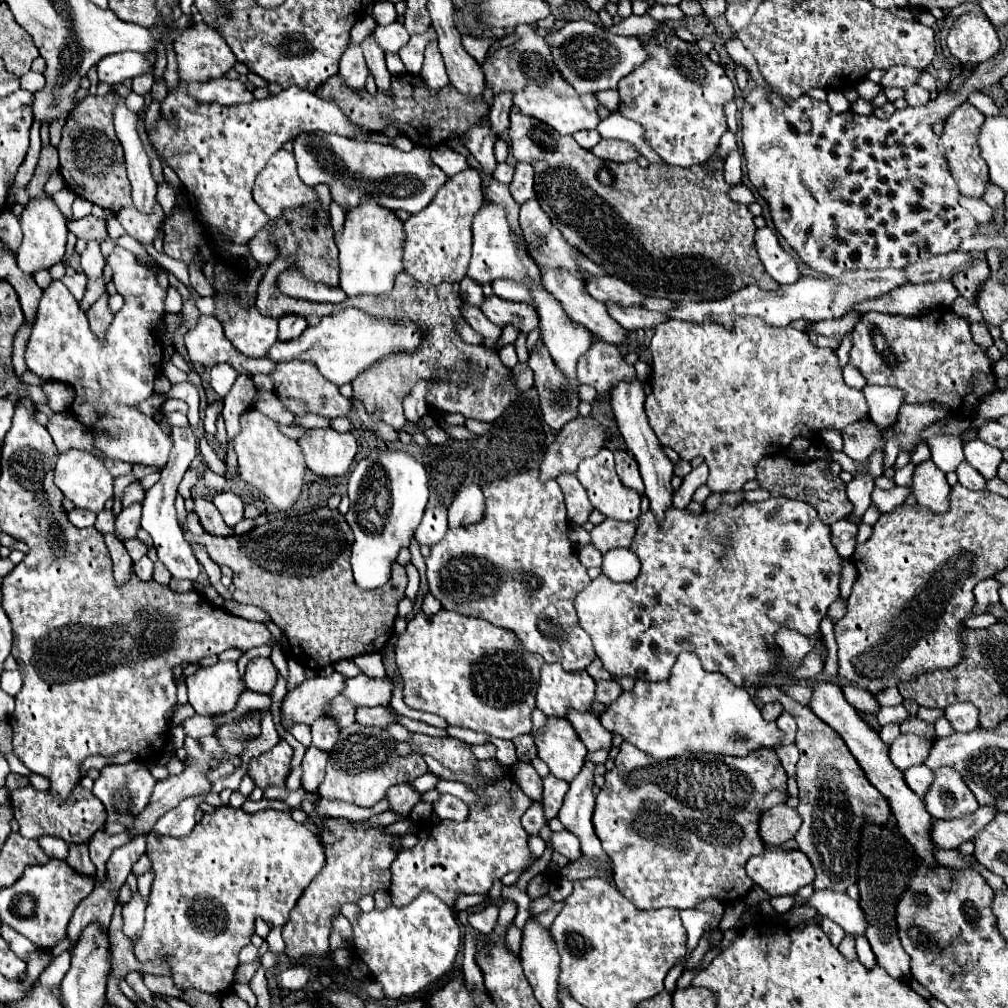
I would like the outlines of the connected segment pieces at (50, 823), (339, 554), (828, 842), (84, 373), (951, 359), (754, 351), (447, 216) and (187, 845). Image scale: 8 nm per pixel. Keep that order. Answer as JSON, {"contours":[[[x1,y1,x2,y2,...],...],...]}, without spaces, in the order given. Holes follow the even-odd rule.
{"contours":[[[31,785,11,791,11,807,13,815,19,823,19,833,27,839,37,839,43,835,59,837,67,843,85,843,91,839,91,835,105,825,105,807,103,803,87,789,77,785,73,789,71,799,59,799,53,797,49,791,37,791]],[[321,507,311,513,287,519,267,521,265,525,253,527,245,535,231,535,231,537,217,537,217,535,201,535,193,537,187,535,189,541,203,543,209,551,209,557,217,565,227,565,233,571,233,597,239,603,249,603,261,607,271,621,285,633,291,655,297,663,307,669,323,669,339,659,353,659,363,653,381,653,387,641,393,637,393,619,397,617,397,603,403,599,403,591,407,587,407,575,403,565,395,561,391,579,387,585,367,591,361,589,351,571,351,545,353,545,353,531,339,509]],[[761,685,755,689,759,701,779,701,787,713,797,721,795,745,799,749,797,761,797,785,799,785,799,807,797,813,803,819,803,825,795,837,799,849,809,857,815,869,815,889,833,889,845,891,851,883,857,881,857,839,859,829,865,819,873,823,887,823,891,817,887,799,867,781,855,757,847,751,843,739,827,725,807,705,801,705,787,695,783,695,773,685]],[[115,247,107,255,107,265,113,269,112,282,119,294,123,291,125,304,109,325,105,339,99,339,91,331,87,315,69,289,61,281,51,281,39,303,25,349,25,363,29,371,44,381,61,381,73,387,75,401,71,413,83,427,93,431,95,447,105,457,163,471,173,449,173,439,151,415,141,413,137,405,153,395,155,377,163,367,163,345,153,335,151,323,165,315,165,291,157,285,155,271,139,263,123,247]],[[949,309,931,312,935,313,923,317,899,317,899,315,885,315,877,311,865,313,851,331,853,349,849,353,849,363,859,367,861,375,867,379,869,385,889,385,905,391,903,397,905,403,939,401,951,407,951,411,955,413,963,411,969,417,977,417,975,411,981,397,995,391,993,365,987,359,987,353,971,339,967,319]],[[669,319,655,327,651,339,653,393,647,395,645,413,661,445,673,447,681,459,703,455,709,463,707,487,711,493,741,491,743,483,755,479,755,463,767,455,779,455,795,437,815,439,823,427,843,429,867,415,861,391,845,385,833,349,815,347,805,331,793,327,771,327,759,319,735,319,733,331,725,327,699,327],[817,349,833,359,817,359]],[[465,169,448,179,437,191,435,199,421,211,411,215,403,223,403,267,405,273,421,283,461,283,467,275,471,259,471,223,475,211,483,205,481,179,475,169]],[[217,807,213,813,205,813,203,821,199,821,195,825,195,829,187,835,187,837,171,837,171,835,157,835,151,833,147,837,147,853,151,855,153,861,153,871,155,871,155,881,151,887,151,895,149,895,149,903,147,903,147,911,145,911,145,927,141,929,141,933,133,939,135,943,135,957,145,963,145,961,165,961,171,967,171,977,175,981,175,987,181,991,187,989,197,989,209,995,223,995,233,987,233,979,235,979,235,969,239,965,237,955,239,951,251,943,251,935,255,933,255,919,263,919,269,927,277,927,277,925,285,925,289,919,291,909,295,907,297,899,301,897,301,893,307,889,307,885,311,883,311,879,321,871,323,863,325,863,325,851,323,845,319,841,319,835,315,831,311,831,307,825,293,821,291,813,287,811,257,811,255,815,245,813,243,809,233,809,233,807]]]}

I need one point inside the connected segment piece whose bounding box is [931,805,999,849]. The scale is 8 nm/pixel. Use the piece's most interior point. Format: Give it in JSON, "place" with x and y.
{"place":[950,834]}

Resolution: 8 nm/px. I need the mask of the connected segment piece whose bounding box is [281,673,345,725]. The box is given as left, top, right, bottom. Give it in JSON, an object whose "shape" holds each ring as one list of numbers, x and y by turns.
{"shape":[[333,673,329,677,315,677,303,681,299,687,289,691,281,705,281,715,293,719,295,723,311,725,319,719,319,711,323,711,323,703,329,703,339,691,343,691,345,677]]}

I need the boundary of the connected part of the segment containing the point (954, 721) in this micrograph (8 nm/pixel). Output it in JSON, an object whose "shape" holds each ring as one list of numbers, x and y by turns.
{"shape":[[963,701,963,703,951,703,947,709,945,709,945,717,949,719,949,723,953,725,955,731,971,731,971,729,977,729,979,727,979,711,975,705]]}

